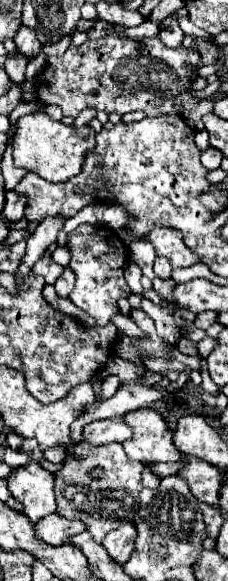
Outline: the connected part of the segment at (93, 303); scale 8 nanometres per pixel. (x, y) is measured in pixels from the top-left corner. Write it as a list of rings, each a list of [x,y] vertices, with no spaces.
[[[81,224],[67,238],[67,248],[71,250],[69,268],[75,272],[75,288],[69,294],[69,300],[85,310],[91,318],[95,318],[97,326],[107,326],[115,316],[121,314],[119,300],[129,298],[131,290],[123,278],[123,270],[127,264],[127,248],[119,240],[105,238],[105,234],[113,234],[109,228]]]

